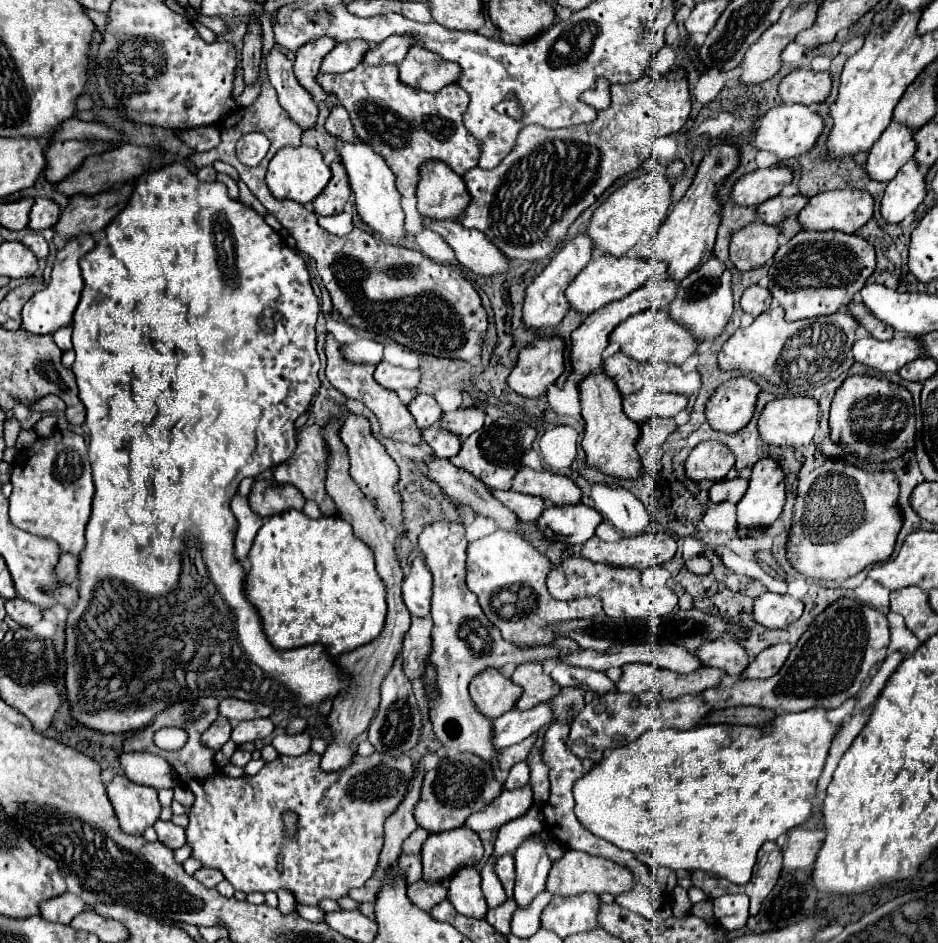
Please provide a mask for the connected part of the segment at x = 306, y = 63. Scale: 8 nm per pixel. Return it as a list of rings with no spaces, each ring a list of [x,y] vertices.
[[[321,38],[315,40],[311,44],[305,44],[295,58],[295,78],[297,82],[313,96],[313,100],[317,104],[327,100],[327,92],[323,92],[323,88],[319,88],[317,76],[319,76],[319,66],[321,60],[325,58],[325,54],[335,46],[335,42],[331,38]]]

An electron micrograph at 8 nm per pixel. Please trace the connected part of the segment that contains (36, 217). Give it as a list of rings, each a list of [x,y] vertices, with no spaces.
[[[35,198],[35,204],[29,212],[29,228],[39,232],[45,228],[51,228],[59,220],[59,204],[49,198]]]

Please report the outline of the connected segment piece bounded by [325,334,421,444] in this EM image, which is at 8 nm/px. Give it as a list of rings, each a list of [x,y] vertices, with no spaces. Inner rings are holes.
[[[327,334],[327,342],[325,342],[325,354],[327,354],[327,368],[325,374],[329,378],[329,382],[343,392],[347,398],[355,398],[361,400],[371,412],[377,414],[379,424],[381,424],[381,434],[387,438],[393,438],[397,442],[411,442],[411,444],[419,444],[421,442],[421,430],[415,424],[415,418],[411,416],[407,404],[401,402],[401,398],[387,388],[381,388],[375,378],[375,364],[351,364],[349,360],[343,360],[343,352],[339,352],[341,344],[333,338],[333,334]]]

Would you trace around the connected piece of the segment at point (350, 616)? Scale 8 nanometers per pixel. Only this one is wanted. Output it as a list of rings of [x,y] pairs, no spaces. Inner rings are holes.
[[[287,510],[287,512],[281,512],[281,514],[275,514],[275,516],[269,516],[261,530],[257,532],[255,536],[255,542],[253,542],[253,548],[249,550],[249,572],[245,576],[245,596],[247,600],[253,604],[253,608],[257,610],[259,618],[261,618],[261,626],[263,626],[263,632],[267,636],[267,640],[279,648],[279,650],[289,650],[289,648],[299,648],[299,646],[309,646],[309,644],[323,644],[329,654],[333,658],[341,656],[343,652],[349,652],[353,648],[359,648],[371,640],[375,640],[379,636],[379,632],[383,630],[383,622],[385,622],[385,612],[387,612],[387,604],[385,604],[385,584],[383,580],[379,578],[377,570],[375,570],[375,562],[373,562],[373,552],[371,548],[359,540],[355,534],[353,534],[353,528],[349,522],[341,520],[339,516],[331,516],[331,518],[317,518],[317,520],[311,520],[307,518],[303,512],[299,510]]]

